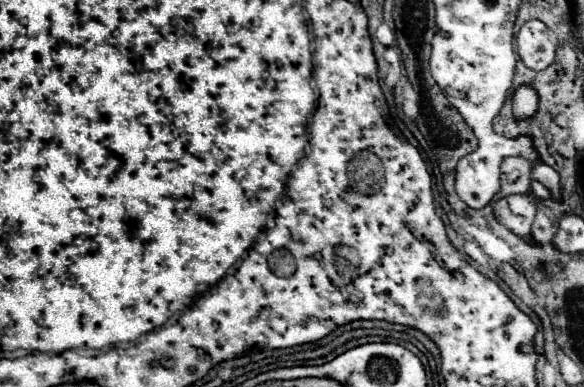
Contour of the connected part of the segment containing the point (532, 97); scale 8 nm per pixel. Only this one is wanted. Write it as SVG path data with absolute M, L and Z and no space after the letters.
M522 84L514 90L512 94L512 114L514 114L514 120L528 120L532 118L534 114L538 112L538 92L528 86L528 84Z

